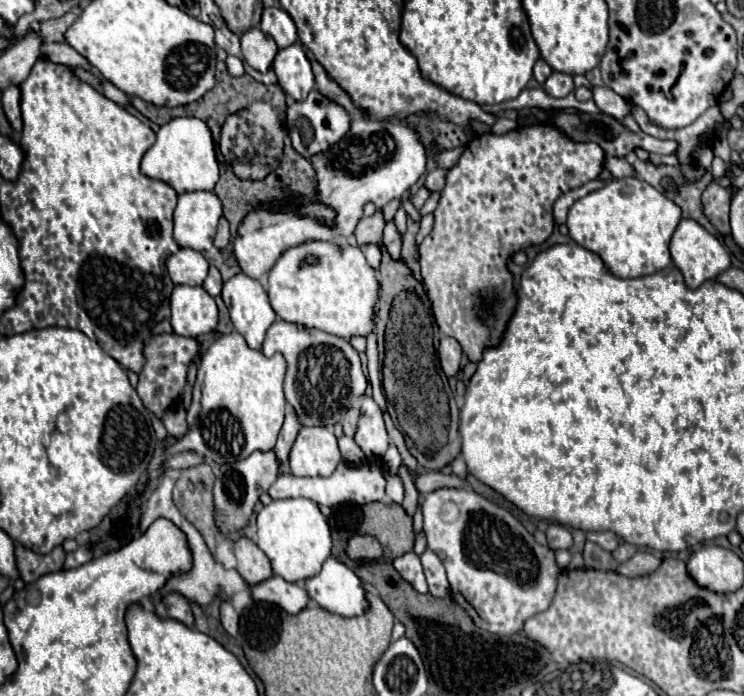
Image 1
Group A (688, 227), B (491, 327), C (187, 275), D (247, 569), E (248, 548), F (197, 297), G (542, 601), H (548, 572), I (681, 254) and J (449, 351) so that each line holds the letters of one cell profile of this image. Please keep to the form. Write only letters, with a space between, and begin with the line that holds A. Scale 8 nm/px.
A I
B
C
D E
F
G H
J

